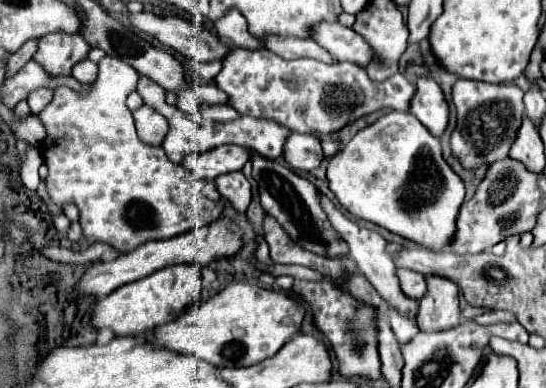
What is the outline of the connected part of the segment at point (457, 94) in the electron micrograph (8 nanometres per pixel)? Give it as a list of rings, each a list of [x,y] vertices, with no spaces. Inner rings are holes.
[[[458,80],[452,90],[452,100],[458,110],[458,126],[452,132],[452,152],[464,168],[476,170],[482,164],[492,164],[508,156],[518,124],[522,124],[524,92],[514,84],[488,84],[476,80]]]

